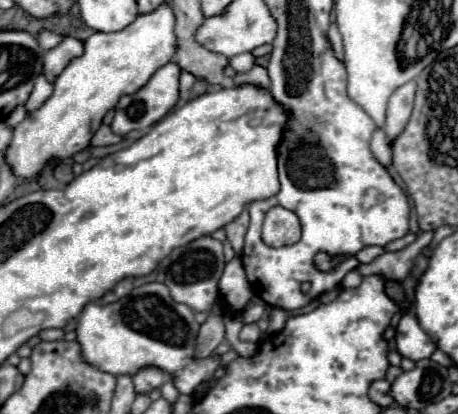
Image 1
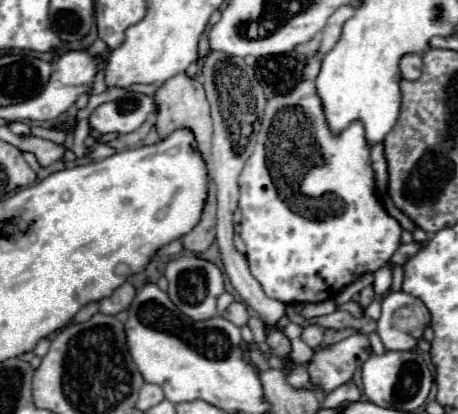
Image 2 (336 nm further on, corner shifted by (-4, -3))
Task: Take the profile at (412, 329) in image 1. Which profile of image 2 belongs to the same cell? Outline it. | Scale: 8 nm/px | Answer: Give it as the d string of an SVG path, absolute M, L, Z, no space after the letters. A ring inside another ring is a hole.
M393 291L383 299L381 317L377 319L377 333L385 349L411 351L423 329L429 325L431 315L427 307L403 291Z

